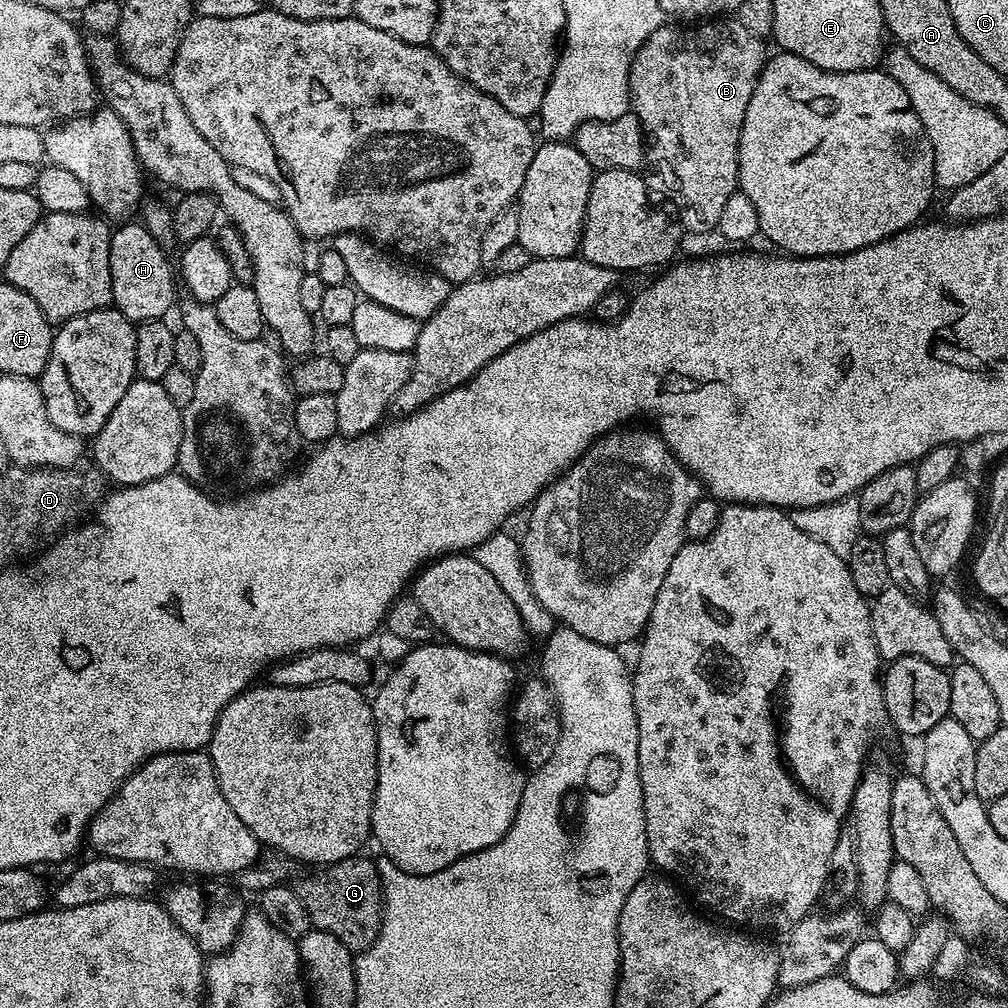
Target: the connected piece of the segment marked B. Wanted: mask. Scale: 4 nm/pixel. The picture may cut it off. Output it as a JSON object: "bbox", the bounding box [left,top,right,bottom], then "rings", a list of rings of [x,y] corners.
{"bbox":[629,18,765,232],"rings":[[[720,18],[715,22],[700,22],[695,26],[662,26],[640,48],[629,80],[630,104],[644,125],[650,147],[646,164],[668,200],[684,208],[678,220],[692,232],[712,232],[730,196],[738,190],[740,179],[740,135],[746,118],[746,108],[758,86],[760,71],[765,66],[765,41],[750,34],[739,19]]]}

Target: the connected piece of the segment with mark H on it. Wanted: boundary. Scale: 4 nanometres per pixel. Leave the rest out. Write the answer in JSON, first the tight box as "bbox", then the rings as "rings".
{"bbox":[110,222,178,322],"rings":[[[124,222],[120,229],[112,232],[110,242],[110,282],[112,283],[112,304],[117,312],[121,312],[125,318],[133,322],[146,320],[164,320],[167,312],[177,303],[176,284],[178,288],[178,276],[174,271],[174,264],[168,261],[168,256],[163,252],[161,241],[154,239],[148,233],[143,223]]]}

